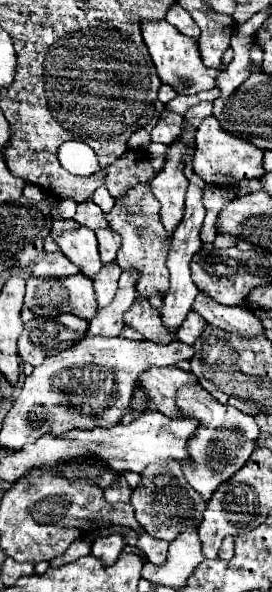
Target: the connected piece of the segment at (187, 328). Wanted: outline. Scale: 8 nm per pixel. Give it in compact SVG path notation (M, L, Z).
M190 312L186 316L186 322L182 322L180 330L178 330L178 340L182 340L184 344L194 344L196 338L202 334L206 322L202 322L202 318L196 314L196 312Z

